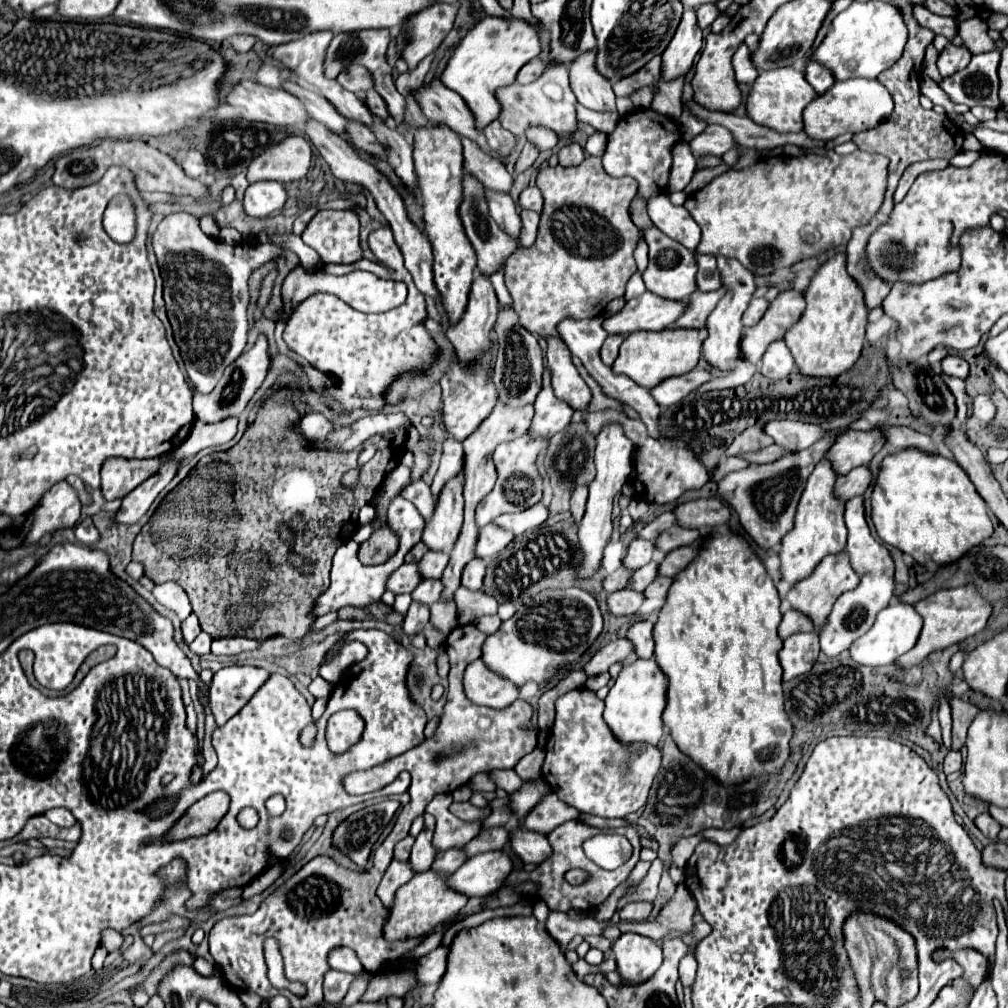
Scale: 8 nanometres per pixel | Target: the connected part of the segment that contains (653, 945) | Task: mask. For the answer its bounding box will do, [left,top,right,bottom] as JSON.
[613,933,663,983]

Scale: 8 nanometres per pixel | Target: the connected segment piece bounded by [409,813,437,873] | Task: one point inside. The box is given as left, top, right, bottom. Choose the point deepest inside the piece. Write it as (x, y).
(423, 854)

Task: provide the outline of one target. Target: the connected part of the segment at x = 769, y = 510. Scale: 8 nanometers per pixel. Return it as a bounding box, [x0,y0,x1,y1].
[719,429,845,549]

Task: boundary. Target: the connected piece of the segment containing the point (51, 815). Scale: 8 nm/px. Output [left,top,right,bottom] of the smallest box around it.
[45,807,77,829]

